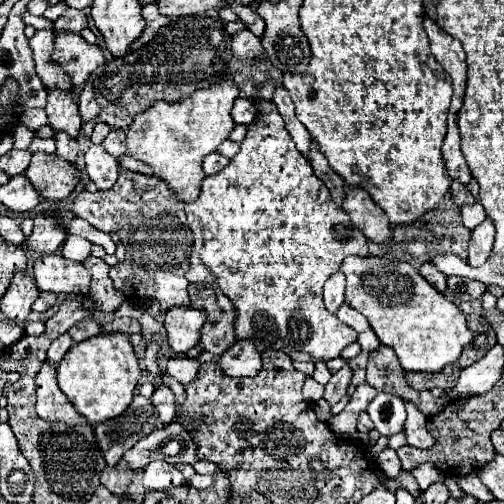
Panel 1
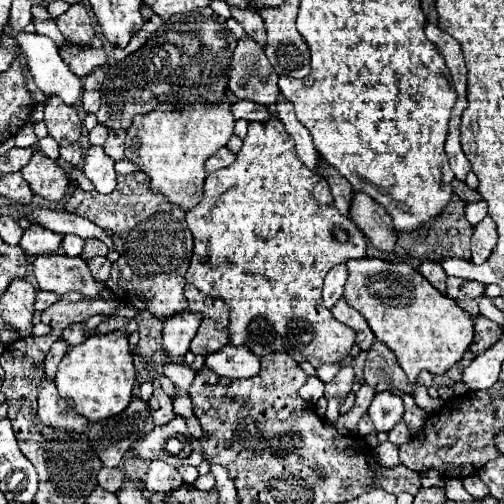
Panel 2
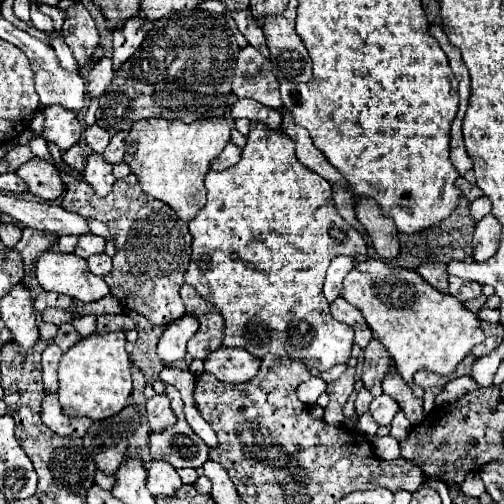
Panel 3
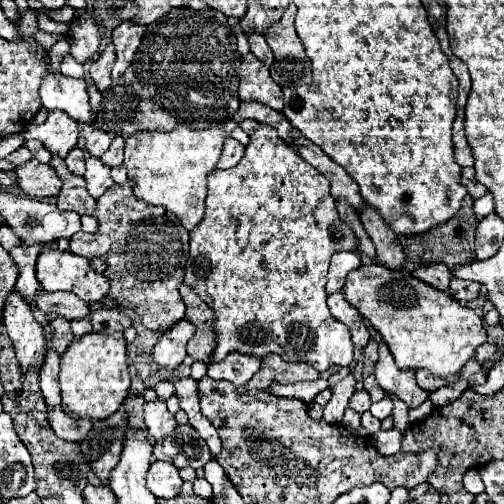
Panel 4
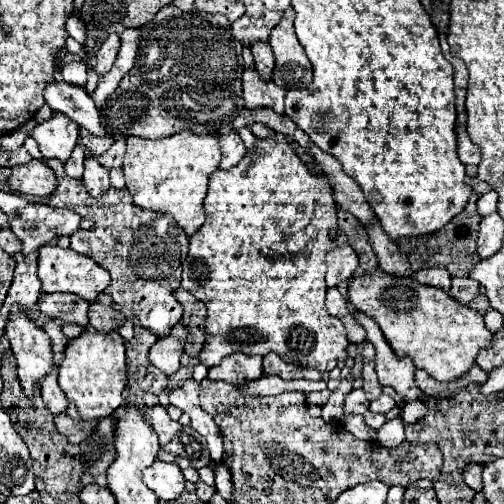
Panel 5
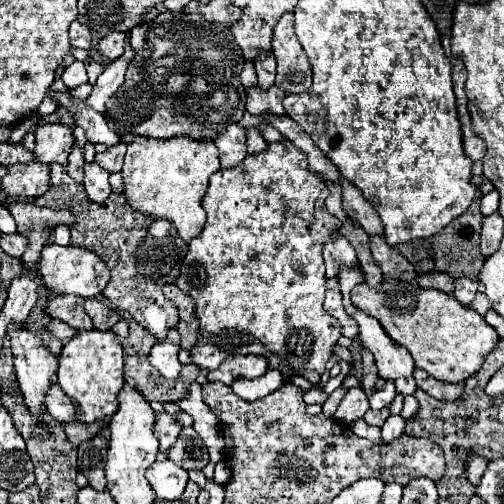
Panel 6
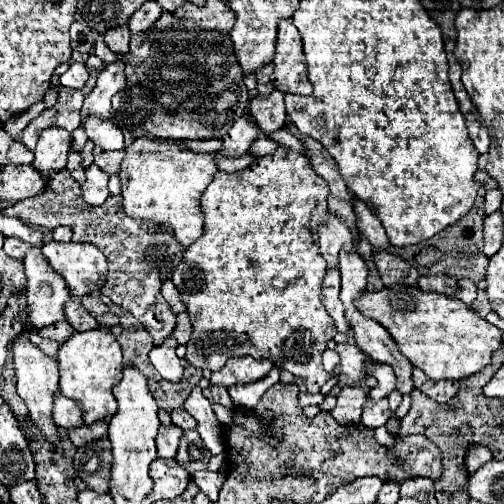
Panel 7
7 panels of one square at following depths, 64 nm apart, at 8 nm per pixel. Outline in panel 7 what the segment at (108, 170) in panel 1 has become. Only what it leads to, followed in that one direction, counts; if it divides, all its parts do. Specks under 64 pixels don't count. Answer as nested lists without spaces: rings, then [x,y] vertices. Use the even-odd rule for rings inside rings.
[[[92,164],[86,170],[86,182],[82,186],[82,192],[84,192],[84,200],[88,204],[94,204],[94,206],[104,204],[104,200],[110,196],[110,192],[108,192],[108,174],[102,172],[96,164]]]

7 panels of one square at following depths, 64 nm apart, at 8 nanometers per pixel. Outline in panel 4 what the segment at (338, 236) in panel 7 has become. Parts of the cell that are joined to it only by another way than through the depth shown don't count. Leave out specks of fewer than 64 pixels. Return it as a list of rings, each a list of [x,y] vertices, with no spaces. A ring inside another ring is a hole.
[[[336,252],[332,256],[330,268],[328,268],[328,282],[326,282],[326,294],[334,294],[340,292],[344,286],[344,280],[348,276],[348,272],[360,268],[360,258],[352,252]]]

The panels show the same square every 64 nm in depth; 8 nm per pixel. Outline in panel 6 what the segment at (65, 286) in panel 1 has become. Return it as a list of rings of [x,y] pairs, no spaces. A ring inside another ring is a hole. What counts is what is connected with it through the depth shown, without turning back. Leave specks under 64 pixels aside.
[[[46,244],[40,252],[40,274],[46,288],[50,288],[56,294],[76,294],[82,298],[94,298],[98,296],[106,284],[110,282],[110,270],[106,264],[88,250],[76,248],[76,246],[58,246],[58,244]]]

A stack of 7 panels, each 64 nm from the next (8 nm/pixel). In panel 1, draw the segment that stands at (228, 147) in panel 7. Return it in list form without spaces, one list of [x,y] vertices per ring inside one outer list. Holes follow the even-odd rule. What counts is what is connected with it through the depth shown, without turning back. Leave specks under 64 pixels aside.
[[[212,152],[212,154],[208,154],[206,158],[204,158],[204,172],[206,172],[206,176],[212,176],[212,174],[218,174],[226,164],[228,164],[230,160],[228,158],[224,158],[224,156],[220,156],[220,154],[216,154],[216,152]]]

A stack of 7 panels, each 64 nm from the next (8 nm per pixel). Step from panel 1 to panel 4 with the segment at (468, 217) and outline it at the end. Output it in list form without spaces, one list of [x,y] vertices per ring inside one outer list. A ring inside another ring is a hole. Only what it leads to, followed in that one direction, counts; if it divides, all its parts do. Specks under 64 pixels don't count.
[[[484,194],[482,198],[474,200],[474,214],[478,220],[482,220],[484,216],[488,216],[490,212],[494,212],[494,200],[492,194]]]

